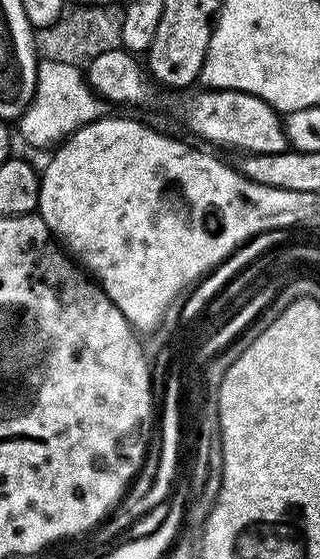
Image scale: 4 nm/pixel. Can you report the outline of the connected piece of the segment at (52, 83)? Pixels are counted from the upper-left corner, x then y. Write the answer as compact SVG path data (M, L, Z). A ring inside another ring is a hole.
M42 57L39 61L37 84L29 108L17 120L22 138L35 148L54 147L83 126L106 117L109 104L88 85L84 71L75 65Z

